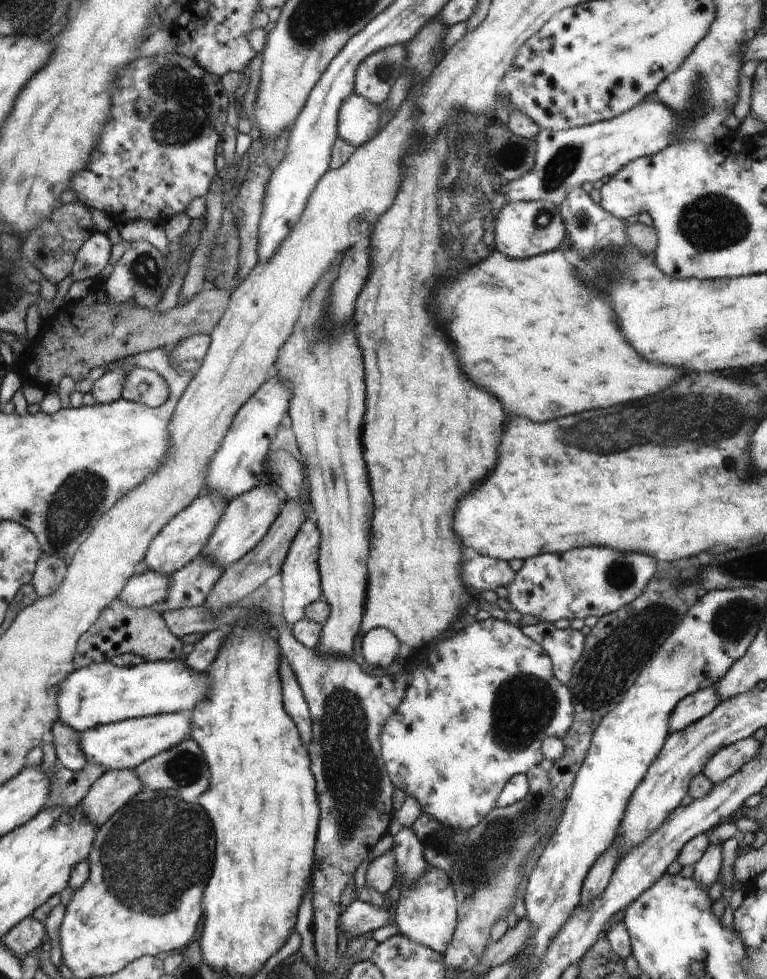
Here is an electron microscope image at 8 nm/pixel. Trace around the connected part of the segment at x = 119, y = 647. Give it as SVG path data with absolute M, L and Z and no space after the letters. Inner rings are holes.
M117 598L110 607L104 608L96 623L79 640L74 662L75 668L85 668L90 664L109 662L125 653L140 656L146 662L172 662L179 659L182 651L181 640L168 629L162 613L147 607L132 608Z

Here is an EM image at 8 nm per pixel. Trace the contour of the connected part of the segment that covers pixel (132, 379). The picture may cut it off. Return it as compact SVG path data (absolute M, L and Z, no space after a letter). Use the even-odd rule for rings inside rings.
M145 365L128 372L121 399L148 407L160 407L166 403L169 387L162 373L147 369Z

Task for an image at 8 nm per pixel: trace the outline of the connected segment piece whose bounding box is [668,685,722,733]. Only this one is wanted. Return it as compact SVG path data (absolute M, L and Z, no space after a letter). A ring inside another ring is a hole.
M714 685L686 696L683 700L680 700L680 703L670 714L668 730L670 730L670 733L682 732L682 730L686 729L686 726L694 724L694 722L713 712L720 702L722 700L716 694Z

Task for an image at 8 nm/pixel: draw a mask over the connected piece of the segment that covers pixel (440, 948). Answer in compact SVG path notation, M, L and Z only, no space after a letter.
M429 865L424 876L414 886L404 886L400 892L396 906L396 925L399 934L410 940L428 946L434 952L440 954L451 944L452 936L455 935L456 918L459 918L459 899L455 896L455 889L446 878L446 874L436 866Z

